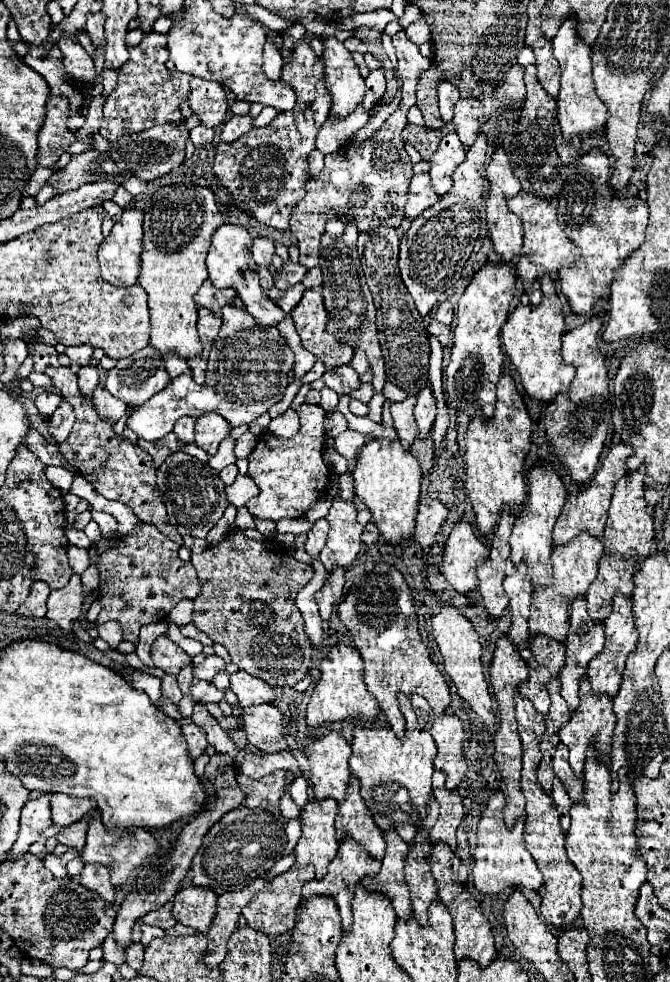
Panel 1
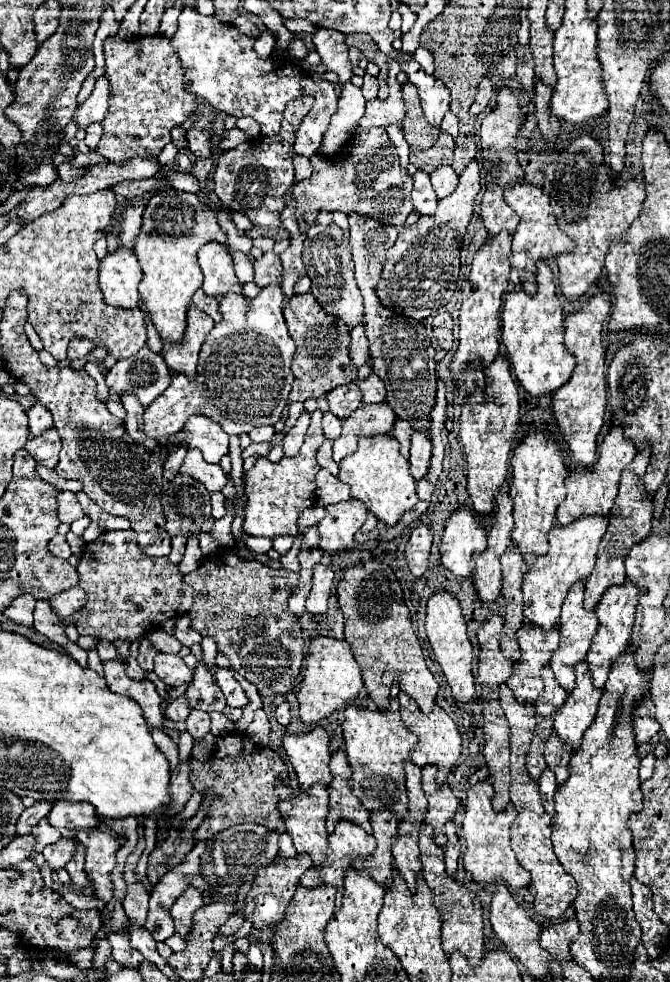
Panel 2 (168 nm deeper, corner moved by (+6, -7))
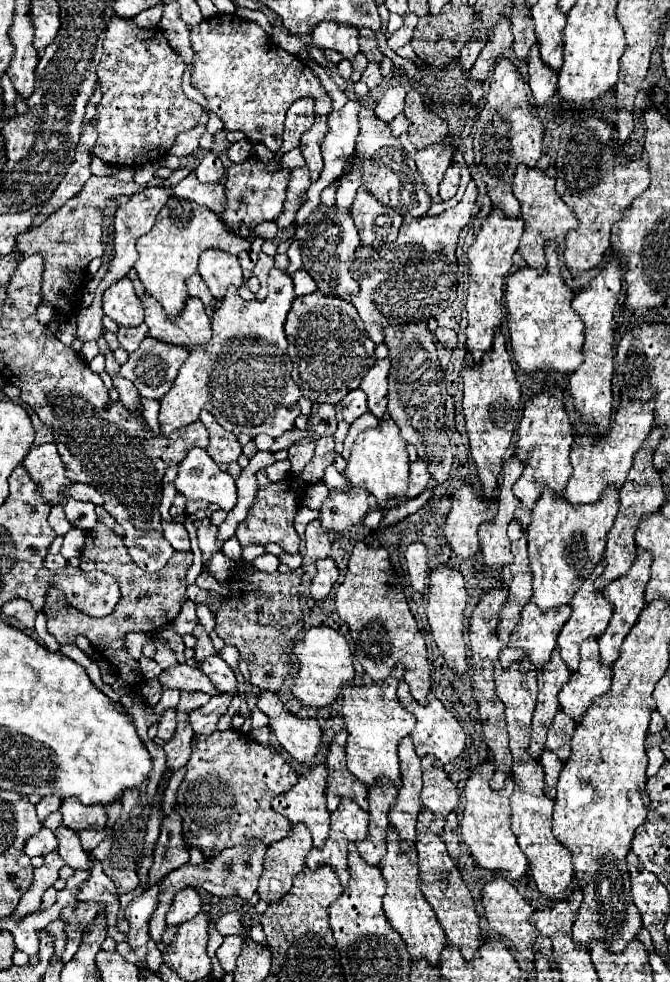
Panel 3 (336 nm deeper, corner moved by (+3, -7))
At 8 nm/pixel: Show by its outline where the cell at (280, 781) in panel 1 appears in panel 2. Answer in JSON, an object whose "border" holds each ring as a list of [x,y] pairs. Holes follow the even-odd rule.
{"border":[[[228,732],[228,734],[220,736],[216,742],[214,756],[206,762],[200,762],[190,756],[190,782],[192,782],[194,790],[198,790],[202,796],[206,796],[206,792],[216,794],[216,798],[210,802],[204,822],[194,830],[194,838],[208,840],[214,834],[218,834],[234,824],[242,824],[242,822],[262,824],[268,830],[274,830],[278,834],[286,832],[284,820],[276,808],[278,778],[288,780],[288,770],[284,762],[280,760],[280,756],[270,748],[254,744],[246,734]]]}

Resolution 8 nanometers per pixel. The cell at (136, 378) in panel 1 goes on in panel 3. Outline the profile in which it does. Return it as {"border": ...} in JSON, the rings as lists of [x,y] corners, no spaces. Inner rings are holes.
{"border":[[[147,336],[121,366],[121,376],[131,380],[143,398],[159,400],[171,388],[187,354],[181,346],[167,346]]]}

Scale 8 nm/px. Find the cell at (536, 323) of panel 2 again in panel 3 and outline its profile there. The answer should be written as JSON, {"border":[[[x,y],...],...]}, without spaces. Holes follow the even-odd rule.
{"border":[[[555,244],[547,248],[547,268],[543,274],[535,274],[531,268],[523,268],[507,276],[505,282],[505,310],[509,326],[509,342],[513,358],[521,372],[537,374],[553,370],[559,374],[573,374],[583,364],[583,322],[571,310],[571,290],[563,282],[559,272],[559,260]]]}

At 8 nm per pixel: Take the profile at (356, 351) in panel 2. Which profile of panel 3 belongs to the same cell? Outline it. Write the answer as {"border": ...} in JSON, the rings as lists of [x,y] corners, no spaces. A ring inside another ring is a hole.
{"border":[[[475,180],[467,184],[461,202],[437,216],[423,216],[419,220],[407,220],[401,224],[399,236],[391,246],[381,248],[359,248],[353,276],[361,290],[351,298],[357,308],[369,338],[375,344],[383,342],[381,326],[405,324],[405,322],[429,322],[449,308],[459,294],[459,264],[455,248],[459,232],[471,220],[471,210],[477,200]]]}

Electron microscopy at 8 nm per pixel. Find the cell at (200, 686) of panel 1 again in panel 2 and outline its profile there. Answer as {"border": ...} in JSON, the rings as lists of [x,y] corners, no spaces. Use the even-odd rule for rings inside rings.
{"border":[[[186,696],[176,698],[176,700],[166,708],[166,718],[168,718],[168,720],[176,720],[176,722],[180,722],[180,720],[186,720],[188,714],[190,714],[190,706],[188,706]]]}

